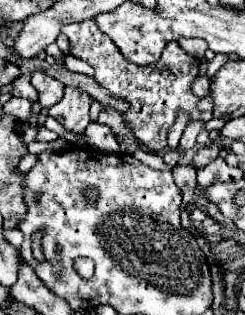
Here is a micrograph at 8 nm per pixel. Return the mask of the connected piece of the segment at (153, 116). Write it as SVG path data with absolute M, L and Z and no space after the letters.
M94 19L64 25L62 33L70 41L70 55L84 59L94 67L96 83L106 87L114 95L124 97L130 103L130 113L126 113L130 115L128 117L130 127L134 135L140 141L144 141L144 145L148 145L152 151L160 153L166 149L168 145L166 135L172 123L176 121L178 109L184 109L186 113L190 113L190 121L198 121L198 115L200 115L196 109L198 97L192 95L192 87L190 87L198 75L198 59L184 53L178 43L168 43L162 57L154 65L136 67L134 63L124 59L124 55L118 51L114 41L98 29Z

